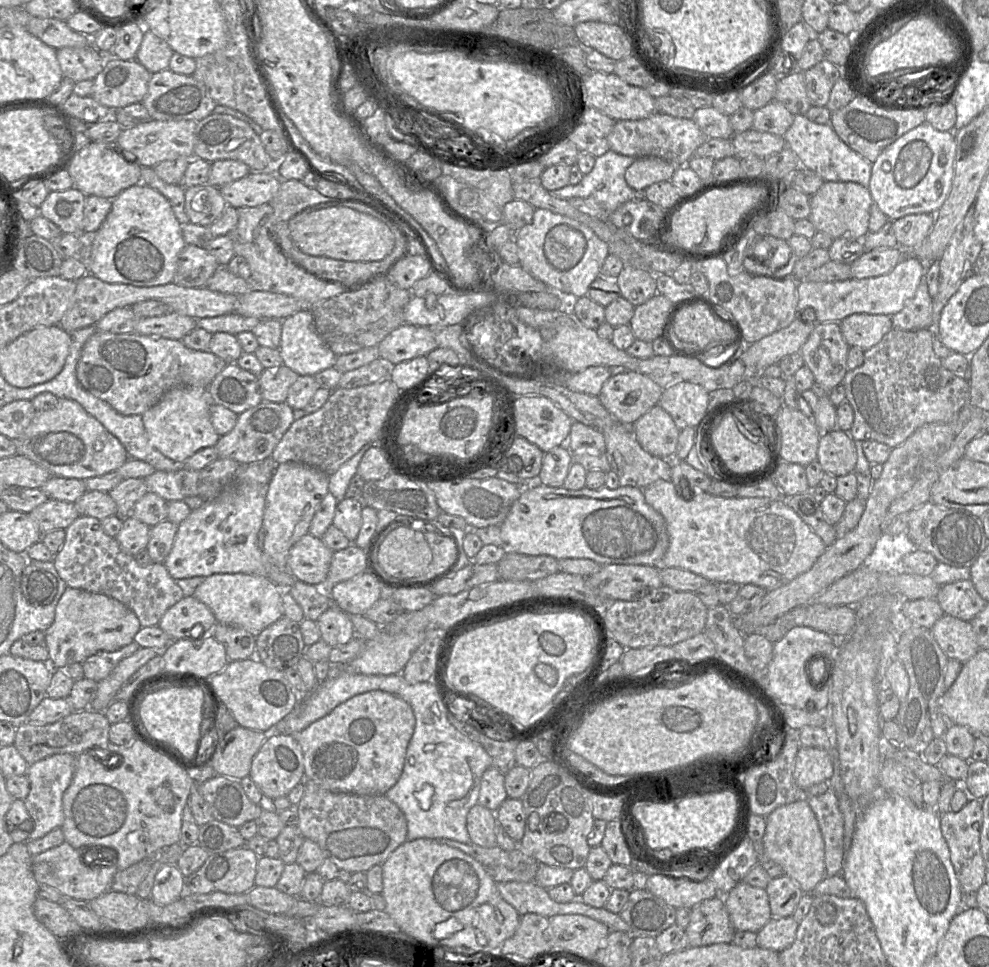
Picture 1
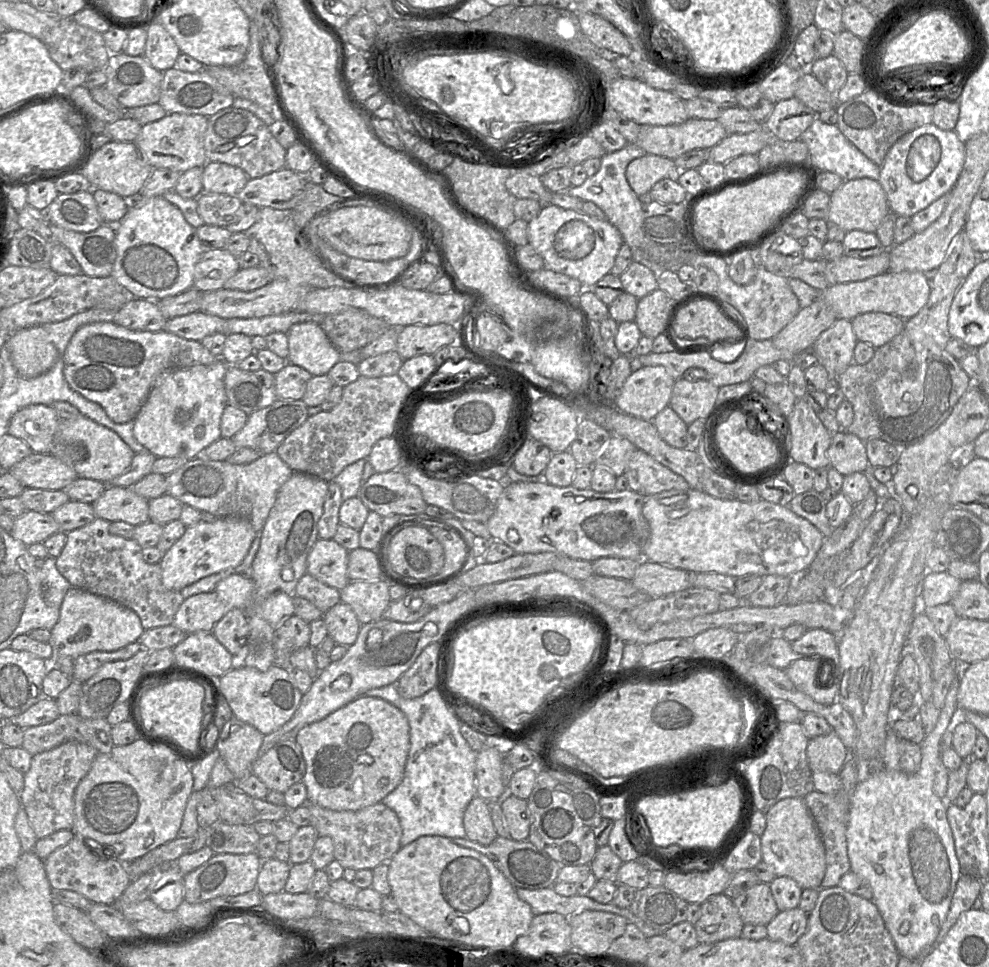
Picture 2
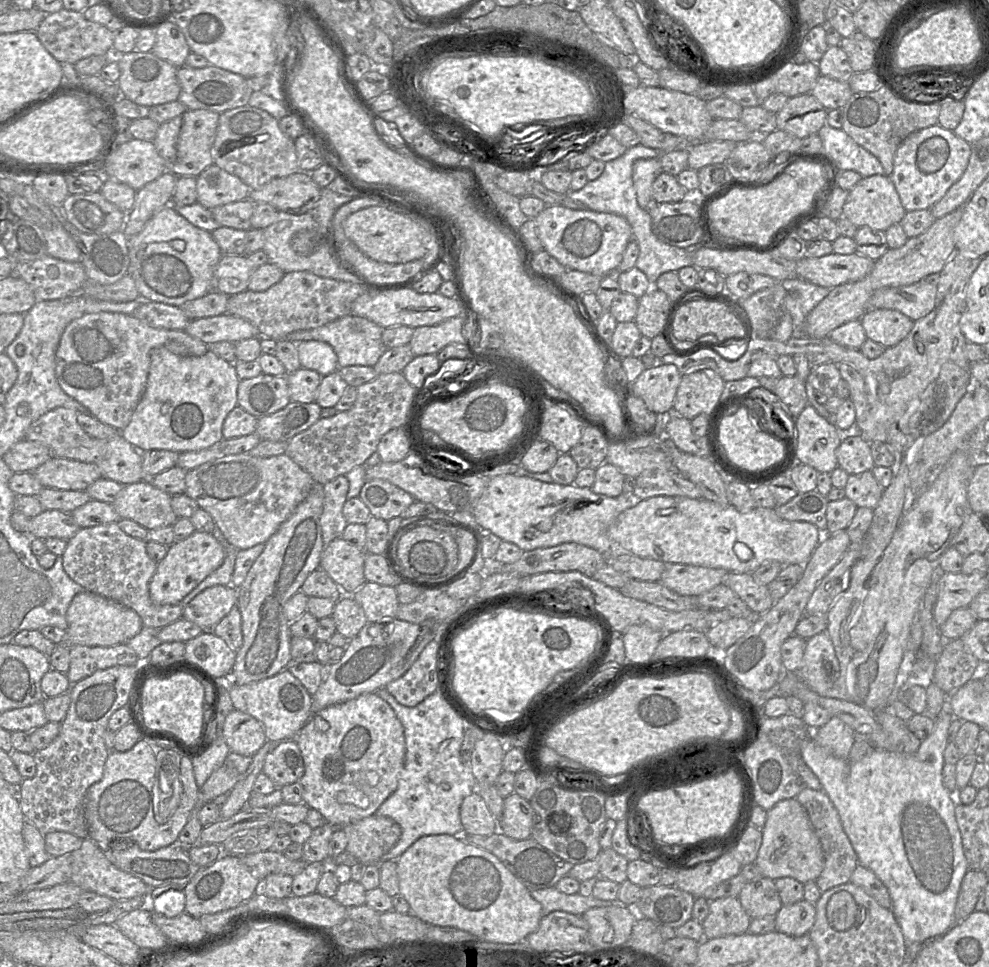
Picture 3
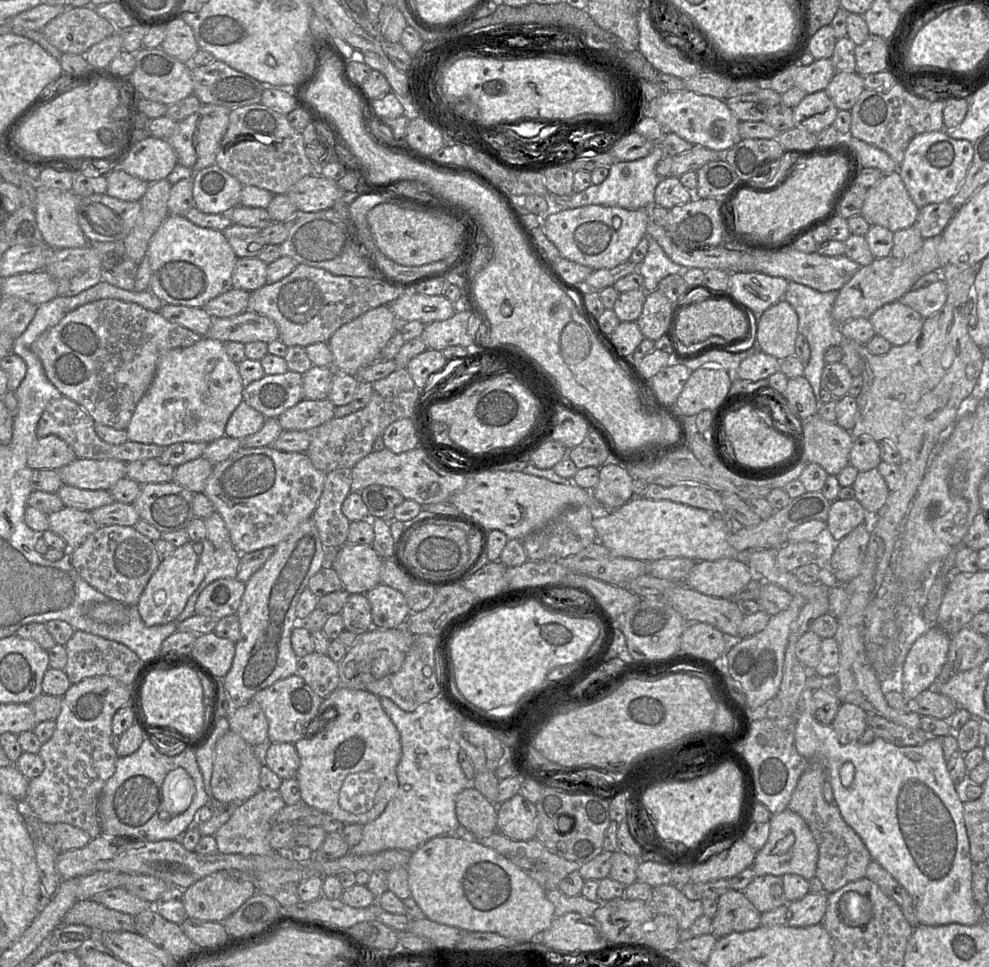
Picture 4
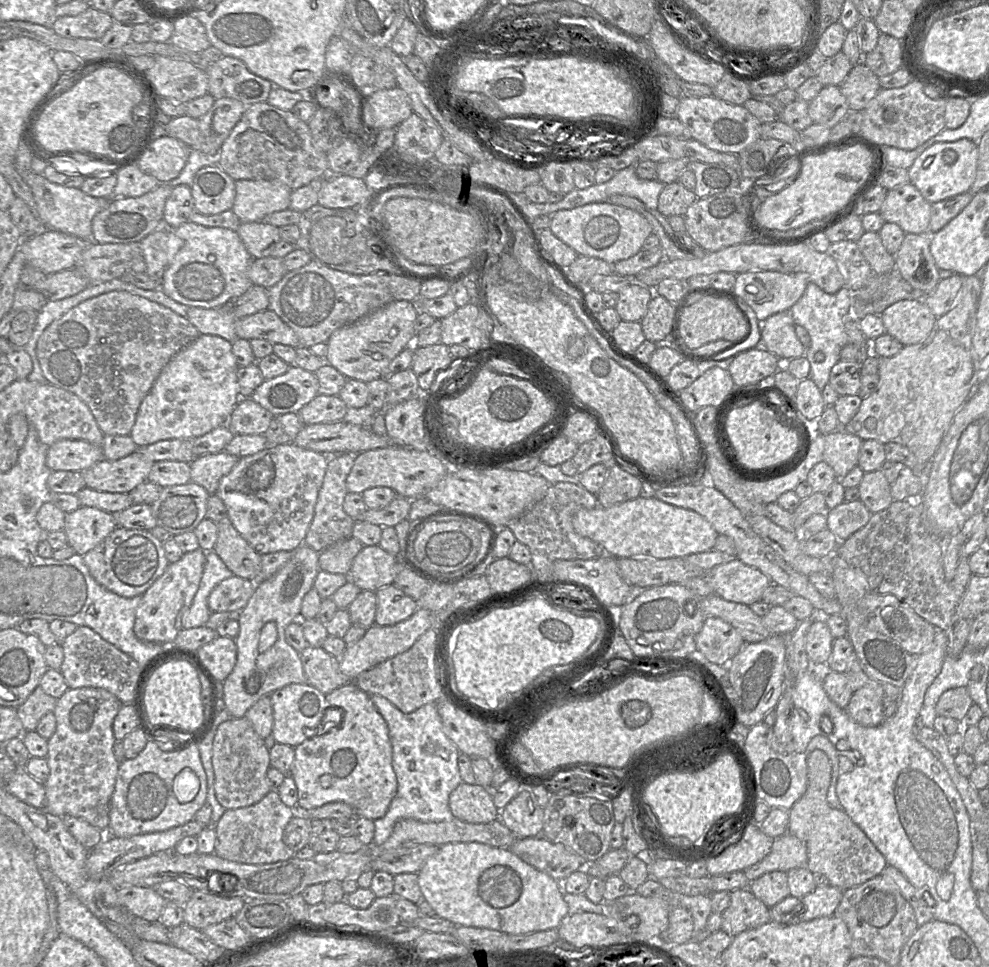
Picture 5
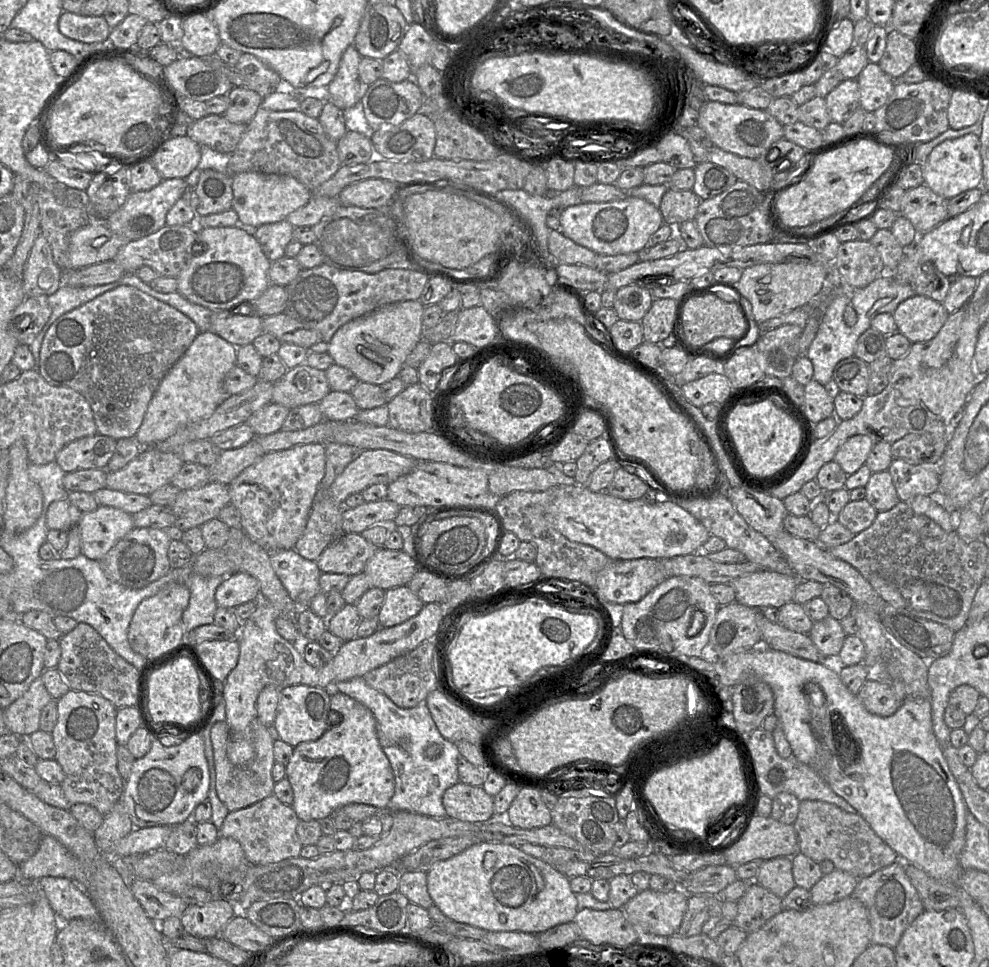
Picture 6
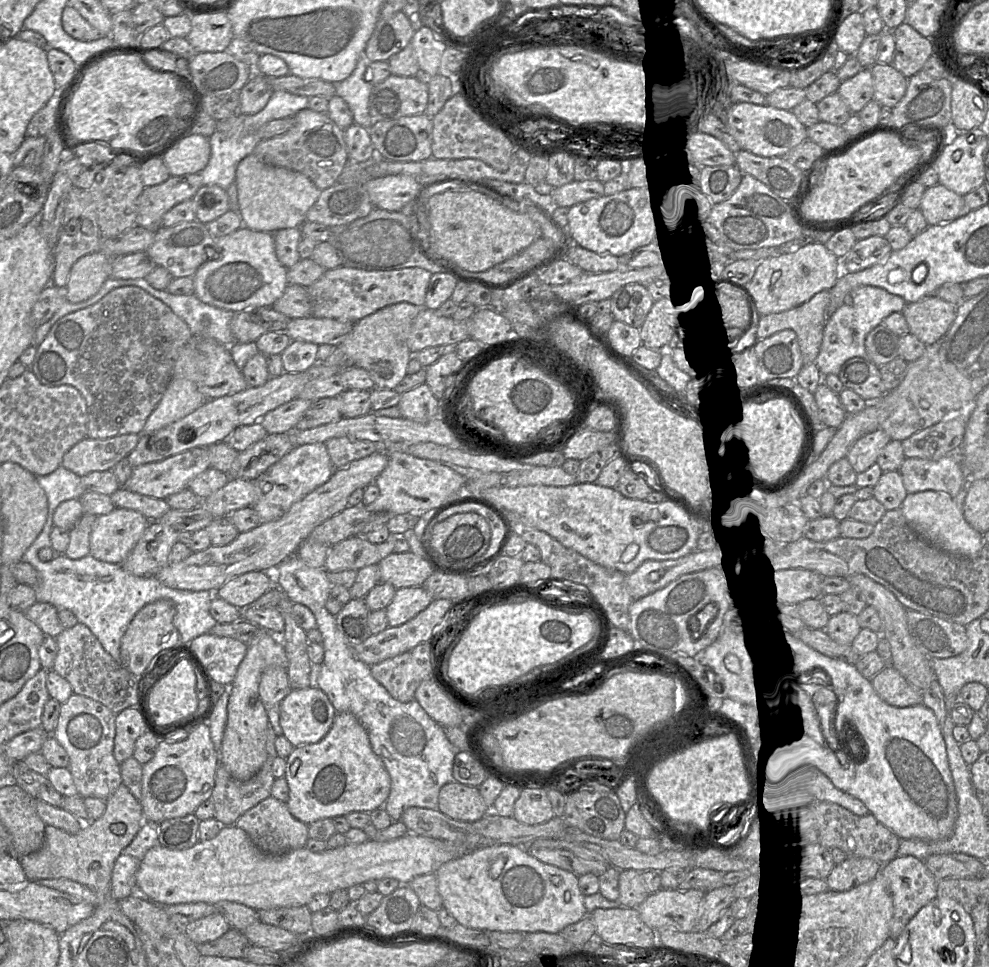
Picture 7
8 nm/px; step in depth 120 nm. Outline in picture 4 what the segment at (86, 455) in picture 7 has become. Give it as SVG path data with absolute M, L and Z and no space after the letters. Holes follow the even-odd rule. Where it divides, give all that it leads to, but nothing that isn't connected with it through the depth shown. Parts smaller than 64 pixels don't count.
M55 435L37 439L27 454L27 465L32 470L58 470L76 460L70 446Z

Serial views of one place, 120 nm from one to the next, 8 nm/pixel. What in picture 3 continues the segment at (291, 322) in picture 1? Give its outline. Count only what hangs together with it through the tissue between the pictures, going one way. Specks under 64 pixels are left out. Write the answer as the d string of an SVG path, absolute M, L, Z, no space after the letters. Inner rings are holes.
M305 340L297 343L301 367L315 370L322 377L338 369L337 355L326 342Z

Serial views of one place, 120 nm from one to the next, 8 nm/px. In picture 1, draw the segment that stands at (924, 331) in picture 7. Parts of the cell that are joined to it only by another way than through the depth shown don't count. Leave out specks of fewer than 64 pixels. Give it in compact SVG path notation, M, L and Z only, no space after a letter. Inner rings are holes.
M855 313L839 322L847 344L864 352L879 343L892 328L892 318L883 314Z

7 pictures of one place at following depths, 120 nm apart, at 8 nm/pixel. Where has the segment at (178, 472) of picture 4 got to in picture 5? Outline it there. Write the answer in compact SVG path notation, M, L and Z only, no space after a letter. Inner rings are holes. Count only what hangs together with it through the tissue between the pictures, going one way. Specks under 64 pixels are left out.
M221 451L196 457L189 465L191 482L202 486L210 495L217 492L220 480L237 464L239 457Z

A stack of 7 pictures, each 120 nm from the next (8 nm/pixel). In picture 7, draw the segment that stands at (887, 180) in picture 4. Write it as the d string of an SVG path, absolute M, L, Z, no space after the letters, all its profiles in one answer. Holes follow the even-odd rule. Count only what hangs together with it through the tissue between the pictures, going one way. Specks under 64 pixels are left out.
M941 184L926 188L919 210L929 226L951 222L970 212L963 196Z

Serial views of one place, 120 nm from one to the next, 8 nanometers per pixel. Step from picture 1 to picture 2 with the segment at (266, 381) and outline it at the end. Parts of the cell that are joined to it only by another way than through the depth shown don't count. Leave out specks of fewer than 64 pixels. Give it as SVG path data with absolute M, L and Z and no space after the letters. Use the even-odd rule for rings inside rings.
M289 362L275 376L277 399L302 399L312 375L307 370Z

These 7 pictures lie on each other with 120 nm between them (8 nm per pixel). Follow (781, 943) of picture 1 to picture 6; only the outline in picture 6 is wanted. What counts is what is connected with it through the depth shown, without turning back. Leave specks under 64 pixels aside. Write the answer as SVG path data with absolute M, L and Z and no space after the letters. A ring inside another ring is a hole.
M835 869L822 878L810 889L812 905L829 904L852 895L859 878Z

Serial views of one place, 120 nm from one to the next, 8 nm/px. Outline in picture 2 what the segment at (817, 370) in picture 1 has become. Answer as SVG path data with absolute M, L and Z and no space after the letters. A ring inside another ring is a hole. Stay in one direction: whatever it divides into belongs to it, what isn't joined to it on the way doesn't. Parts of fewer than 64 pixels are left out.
M837 319L833 325L820 334L812 345L811 350L816 356L818 363L828 371L831 378L837 379L853 363L854 348L857 342L851 320Z

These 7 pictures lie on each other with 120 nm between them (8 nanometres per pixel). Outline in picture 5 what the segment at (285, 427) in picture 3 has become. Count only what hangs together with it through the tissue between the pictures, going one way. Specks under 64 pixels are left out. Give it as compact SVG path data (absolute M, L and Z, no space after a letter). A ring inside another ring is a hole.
M317 394L297 413L305 425L342 421L348 406L338 395Z

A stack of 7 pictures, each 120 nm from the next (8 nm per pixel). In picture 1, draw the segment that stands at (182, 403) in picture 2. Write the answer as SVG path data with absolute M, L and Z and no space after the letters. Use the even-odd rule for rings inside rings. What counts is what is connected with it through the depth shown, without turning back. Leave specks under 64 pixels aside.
M175 387L141 416L149 443L167 458L183 464L203 448L214 447L220 436L215 431L210 406L213 404L207 387Z

